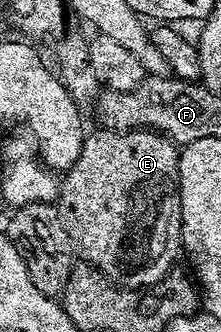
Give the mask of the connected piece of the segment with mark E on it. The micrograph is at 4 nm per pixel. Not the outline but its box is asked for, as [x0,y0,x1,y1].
[56,128,183,290]

